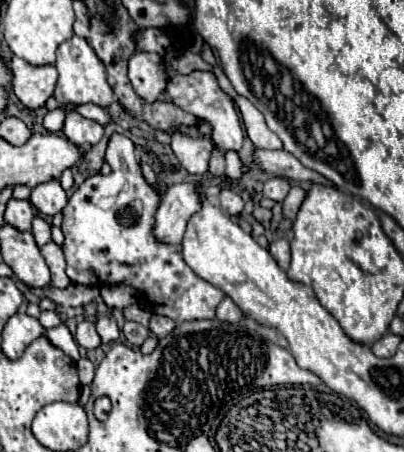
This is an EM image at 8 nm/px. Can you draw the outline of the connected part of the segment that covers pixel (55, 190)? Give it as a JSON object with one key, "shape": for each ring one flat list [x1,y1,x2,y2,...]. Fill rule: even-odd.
{"shape":[[53,179,53,181,47,181,47,183,37,185,37,187,31,191,29,203,31,203,39,213,53,217,55,213,63,211,63,207,67,205,67,195,65,195,65,191,61,189,59,179]]}

